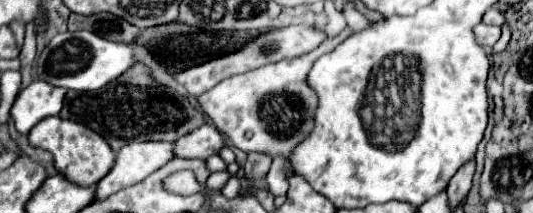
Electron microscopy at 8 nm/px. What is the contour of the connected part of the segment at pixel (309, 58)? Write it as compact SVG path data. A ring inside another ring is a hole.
M347 27L339 37L321 43L315 51L303 57L279 61L273 65L247 71L243 75L233 75L229 79L223 79L213 89L199 95L197 103L201 111L215 123L215 127L223 135L229 137L233 147L247 153L259 151L259 153L271 153L271 157L275 155L289 157L291 149L313 129L313 113L317 107L317 95L307 85L305 77L311 65L315 63L315 59L321 57L323 53L329 53L349 33L351 29ZM263 101L265 101L265 107L269 109L269 113L265 111L265 117L263 117Z

